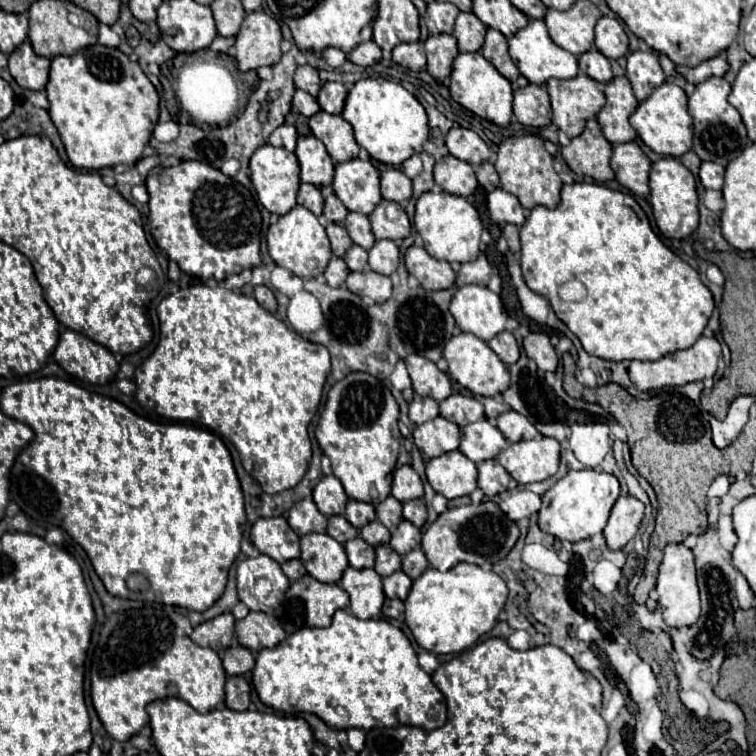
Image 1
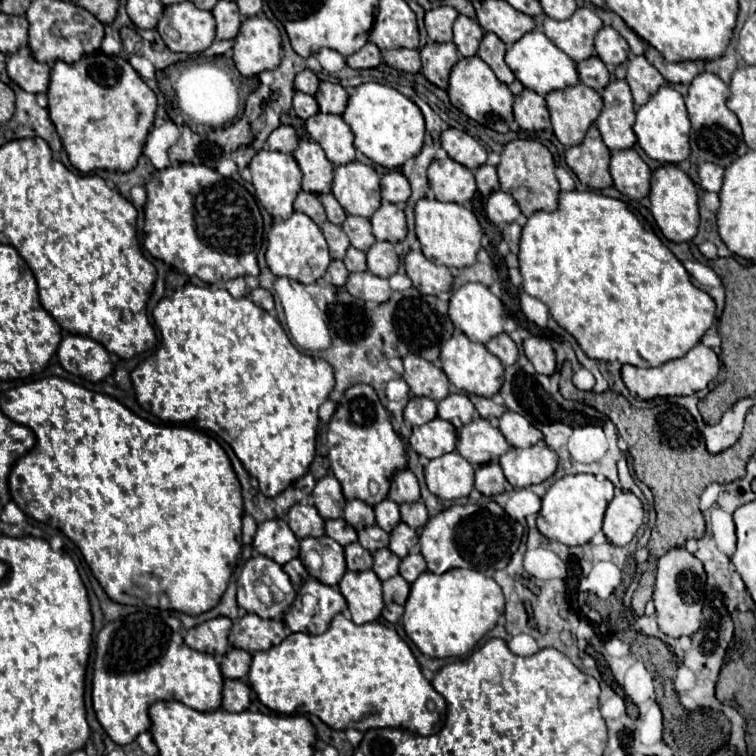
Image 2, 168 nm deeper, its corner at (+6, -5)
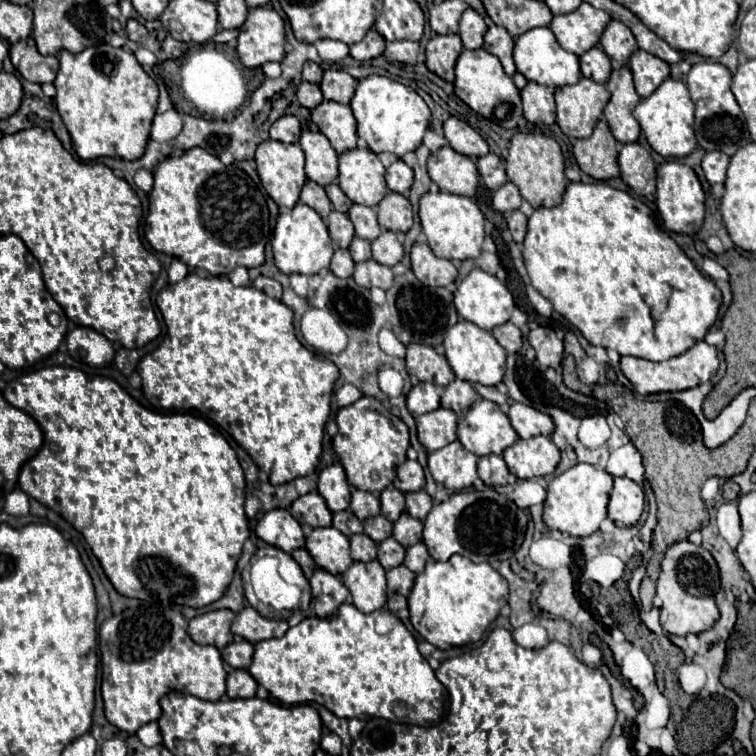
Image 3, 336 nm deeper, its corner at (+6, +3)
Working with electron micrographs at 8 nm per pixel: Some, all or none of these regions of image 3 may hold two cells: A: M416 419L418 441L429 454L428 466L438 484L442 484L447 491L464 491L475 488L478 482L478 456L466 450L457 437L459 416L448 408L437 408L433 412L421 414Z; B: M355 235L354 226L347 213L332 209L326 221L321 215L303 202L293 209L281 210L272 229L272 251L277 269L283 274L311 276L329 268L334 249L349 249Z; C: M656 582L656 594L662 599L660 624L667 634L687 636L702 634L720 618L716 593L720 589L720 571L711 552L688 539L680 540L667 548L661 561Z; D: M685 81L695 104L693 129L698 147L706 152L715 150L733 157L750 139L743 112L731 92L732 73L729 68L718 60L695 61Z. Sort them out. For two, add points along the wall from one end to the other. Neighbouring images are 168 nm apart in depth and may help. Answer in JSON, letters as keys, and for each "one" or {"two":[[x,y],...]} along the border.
{"A":{"two":[[457,439],[442,447],[428,453]]},"B":{"two":[[326,221],[325,224],[334,248]]},"C":"one","D":"one"}

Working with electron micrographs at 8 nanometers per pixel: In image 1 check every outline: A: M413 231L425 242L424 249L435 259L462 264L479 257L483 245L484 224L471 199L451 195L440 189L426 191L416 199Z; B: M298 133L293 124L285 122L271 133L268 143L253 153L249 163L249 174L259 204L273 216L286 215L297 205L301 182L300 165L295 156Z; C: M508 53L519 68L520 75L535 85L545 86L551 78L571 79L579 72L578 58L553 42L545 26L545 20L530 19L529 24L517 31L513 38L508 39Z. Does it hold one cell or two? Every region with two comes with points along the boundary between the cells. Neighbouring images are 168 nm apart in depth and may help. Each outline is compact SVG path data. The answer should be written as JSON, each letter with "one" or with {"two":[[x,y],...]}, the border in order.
{"A":"one","B":{"two":[[268,143],[282,146],[286,150],[293,152]]},"C":"one"}

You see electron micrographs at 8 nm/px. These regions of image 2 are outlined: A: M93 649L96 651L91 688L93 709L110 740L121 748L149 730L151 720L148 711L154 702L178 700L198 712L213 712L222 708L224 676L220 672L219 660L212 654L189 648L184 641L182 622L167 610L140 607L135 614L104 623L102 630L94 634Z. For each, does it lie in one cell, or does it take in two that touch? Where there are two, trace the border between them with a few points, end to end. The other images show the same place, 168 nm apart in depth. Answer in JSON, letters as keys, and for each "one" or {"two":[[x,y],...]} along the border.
{"A":"one"}

